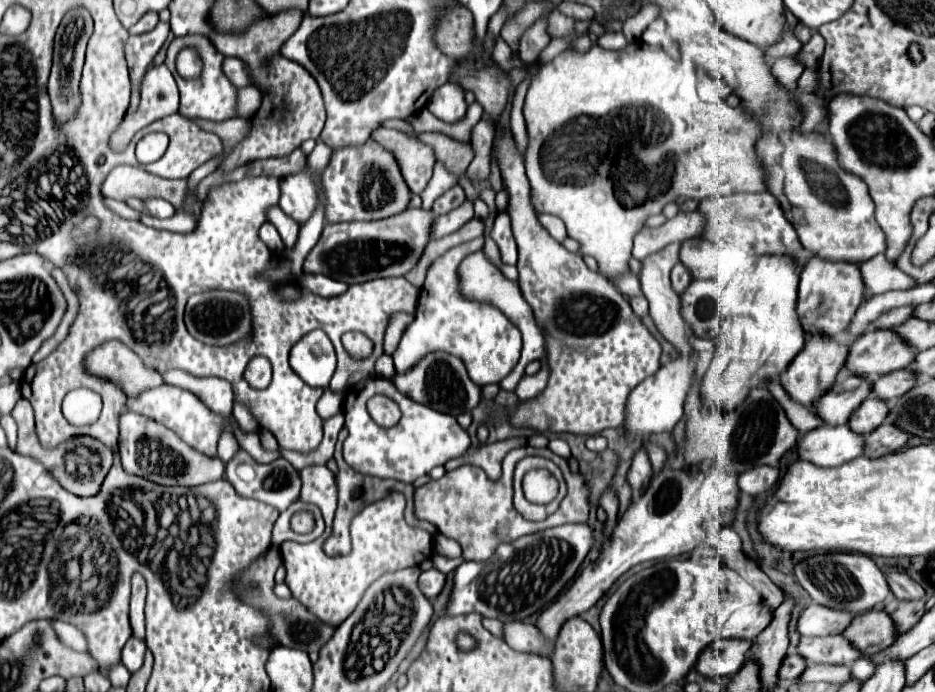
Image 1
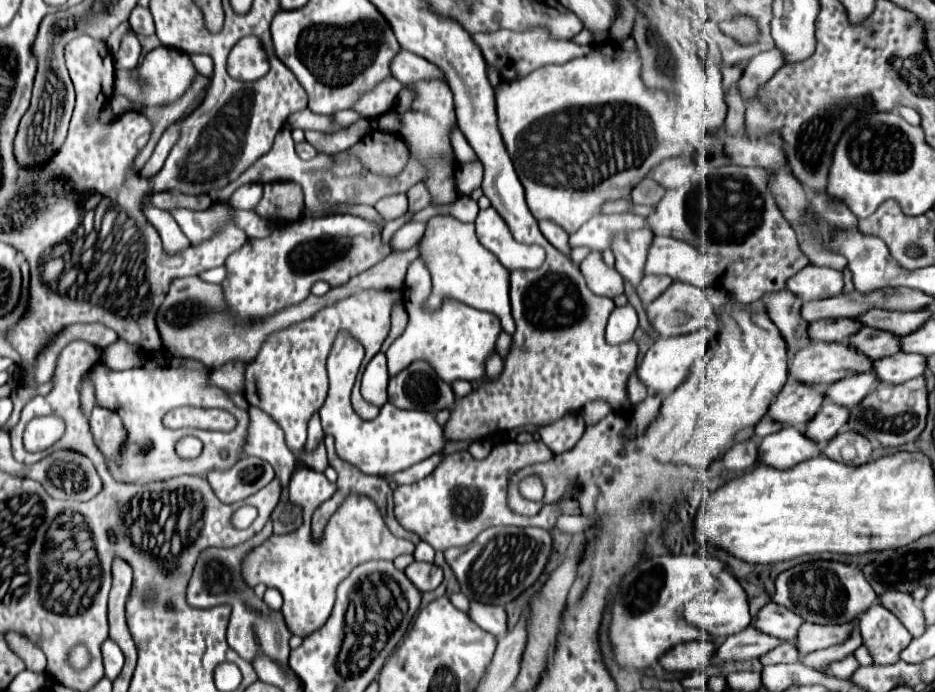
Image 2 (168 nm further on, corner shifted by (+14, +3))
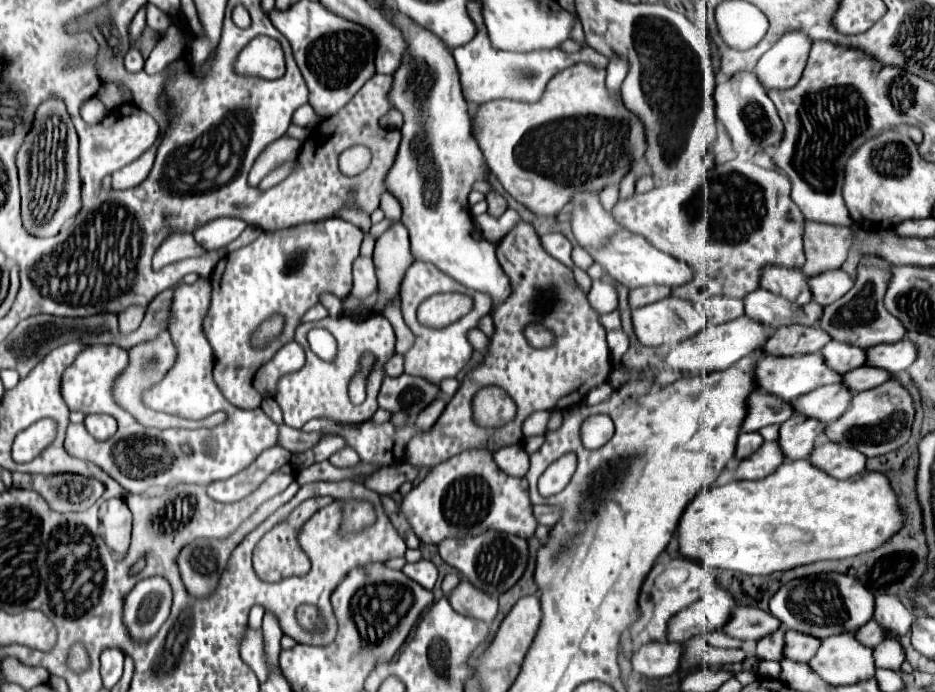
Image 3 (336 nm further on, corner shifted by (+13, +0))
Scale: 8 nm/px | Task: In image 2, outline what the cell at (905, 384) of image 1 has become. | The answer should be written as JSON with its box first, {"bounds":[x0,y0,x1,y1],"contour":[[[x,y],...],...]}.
{"bounds":[826,371,878,407],"contour":[[[868,371],[868,373],[846,377],[844,381],[836,381],[826,389],[826,397],[838,405],[852,407],[858,405],[876,385],[878,385],[876,373]]]}

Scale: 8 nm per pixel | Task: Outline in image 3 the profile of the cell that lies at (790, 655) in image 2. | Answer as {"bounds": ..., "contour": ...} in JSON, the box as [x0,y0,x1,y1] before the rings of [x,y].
{"bounds":[757,626,785,660],"contour":[[[781,626],[773,636],[765,636],[765,640],[757,640],[757,656],[761,660],[783,660],[783,636],[785,636],[785,626]]]}

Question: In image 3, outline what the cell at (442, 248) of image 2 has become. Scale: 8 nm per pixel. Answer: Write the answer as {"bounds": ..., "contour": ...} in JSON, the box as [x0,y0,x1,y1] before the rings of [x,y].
{"bounds":[383,2,511,306],"contour":[[[385,2],[383,16],[389,22],[393,22],[399,32],[403,32],[403,38],[407,42],[405,56],[401,60],[401,66],[393,74],[393,88],[389,92],[389,102],[393,104],[395,110],[403,114],[403,128],[401,128],[403,138],[395,162],[389,168],[389,174],[385,176],[385,188],[399,200],[403,208],[401,222],[409,230],[409,240],[413,240],[415,260],[431,262],[441,272],[449,274],[463,286],[489,294],[493,298],[493,306],[497,306],[505,300],[505,296],[509,296],[511,284],[501,264],[497,262],[495,244],[487,242],[483,236],[475,232],[473,218],[469,214],[467,196],[473,190],[475,182],[487,178],[489,168],[471,134],[471,116],[469,116],[469,106],[461,94],[459,68],[453,60],[451,48],[447,48],[445,42],[437,40],[437,36],[433,36],[429,30],[413,24],[413,20],[407,20],[407,16],[401,16],[401,12],[397,12],[389,2]]]}

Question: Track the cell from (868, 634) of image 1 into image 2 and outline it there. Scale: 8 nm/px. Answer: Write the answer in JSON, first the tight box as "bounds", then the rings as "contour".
{"bounds":[798,621,856,655],"contour":[[[856,621],[844,623],[844,625],[806,623],[800,627],[800,633],[798,633],[798,651],[800,651],[800,655],[806,655],[806,653],[812,653],[818,649],[826,649],[826,647],[844,643],[848,639],[848,635],[852,635],[854,629],[856,629]]]}

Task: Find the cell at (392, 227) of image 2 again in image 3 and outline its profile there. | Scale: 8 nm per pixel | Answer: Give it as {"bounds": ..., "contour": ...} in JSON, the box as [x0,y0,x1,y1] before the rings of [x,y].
{"bounds":[351,258,377,300],"contour":[[[357,258],[353,264],[353,290],[351,296],[365,300],[377,290],[377,276],[371,258]]]}

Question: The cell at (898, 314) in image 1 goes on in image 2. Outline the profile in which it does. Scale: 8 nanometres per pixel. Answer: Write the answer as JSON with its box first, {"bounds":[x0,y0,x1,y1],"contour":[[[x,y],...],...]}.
{"bounds":[808,317,860,343],"contour":[[[844,317],[844,319],[820,319],[810,323],[808,335],[812,341],[838,341],[846,343],[854,333],[860,331],[860,321]]]}

